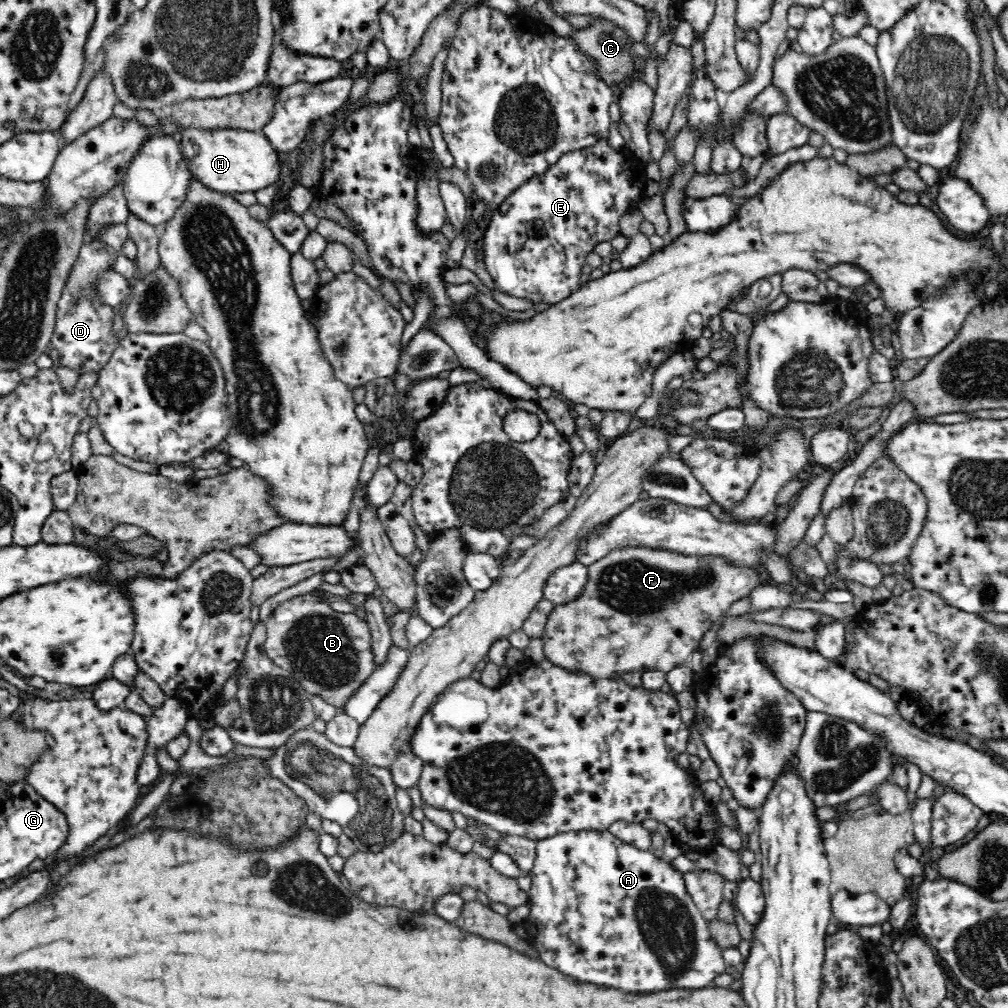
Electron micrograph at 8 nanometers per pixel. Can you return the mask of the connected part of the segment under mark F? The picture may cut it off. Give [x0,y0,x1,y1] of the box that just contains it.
[541,548,760,679]

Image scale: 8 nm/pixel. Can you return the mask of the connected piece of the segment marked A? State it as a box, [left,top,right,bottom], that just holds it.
[525,830,729,994]

